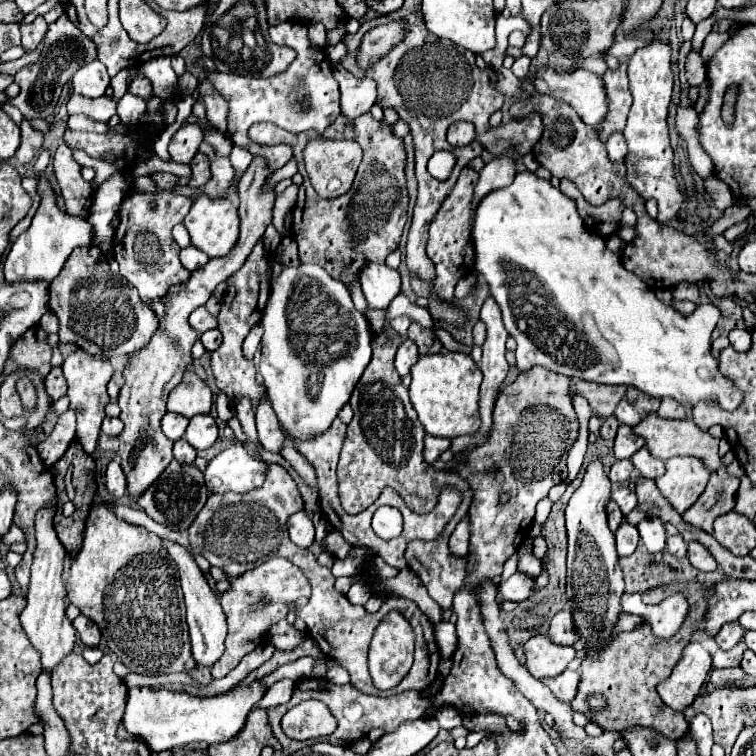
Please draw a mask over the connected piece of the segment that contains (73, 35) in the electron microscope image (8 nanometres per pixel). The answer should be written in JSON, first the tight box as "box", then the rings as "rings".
{"box":[11,15,97,117],"rings":[[[61,15],[55,23],[49,25],[47,35],[43,39],[43,53],[39,63],[23,67],[15,75],[15,83],[21,87],[21,93],[11,101],[25,117],[49,117],[55,111],[57,99],[61,95],[63,85],[73,77],[73,73],[83,67],[85,63],[97,59],[97,49],[93,47],[93,41],[89,41],[71,21],[67,15]]]}

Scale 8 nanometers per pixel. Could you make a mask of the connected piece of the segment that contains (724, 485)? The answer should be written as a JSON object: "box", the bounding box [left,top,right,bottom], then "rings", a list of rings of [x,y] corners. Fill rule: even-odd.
{"box":[683,455,739,533],"rings":[[[731,455],[723,457],[723,467],[719,467],[719,471],[711,473],[709,485],[703,491],[703,495],[697,499],[697,503],[693,503],[685,513],[683,519],[693,525],[699,527],[707,533],[711,533],[713,521],[723,515],[729,513],[733,503],[735,503],[735,493],[739,489],[739,479],[731,477],[727,473],[727,465],[729,465]]]}

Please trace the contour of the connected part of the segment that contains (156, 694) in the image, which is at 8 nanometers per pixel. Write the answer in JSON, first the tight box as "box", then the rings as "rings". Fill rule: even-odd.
{"box":[123,679,267,751],"rings":[[[255,679],[247,685],[237,685],[233,691],[209,699],[199,699],[187,693],[175,693],[163,687],[131,687],[123,725],[129,735],[147,743],[151,751],[167,751],[175,745],[189,745],[195,741],[217,745],[231,741],[239,735],[249,711],[265,693],[267,685],[263,685],[263,679]]]}

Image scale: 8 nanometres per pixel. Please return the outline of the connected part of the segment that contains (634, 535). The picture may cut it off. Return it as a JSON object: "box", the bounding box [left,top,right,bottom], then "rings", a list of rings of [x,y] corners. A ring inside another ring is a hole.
{"box":[615,521,639,557],"rings":[[[625,521],[617,529],[615,537],[617,537],[617,553],[619,553],[619,557],[631,555],[635,551],[635,547],[639,545],[639,533],[637,533],[637,529],[633,525],[625,523]]]}

